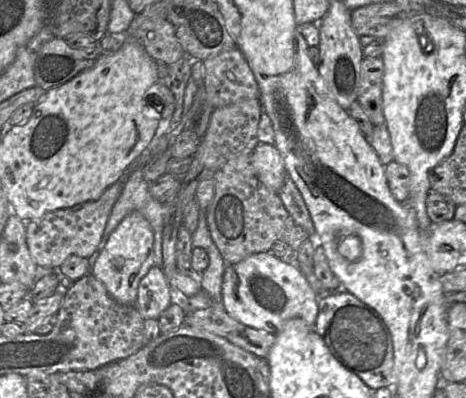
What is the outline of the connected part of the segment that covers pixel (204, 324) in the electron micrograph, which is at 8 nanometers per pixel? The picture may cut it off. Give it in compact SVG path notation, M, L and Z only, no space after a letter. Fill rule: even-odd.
M221 305L186 312L184 324L221 336L230 343L266 358L275 342L275 335L257 330L232 318Z

